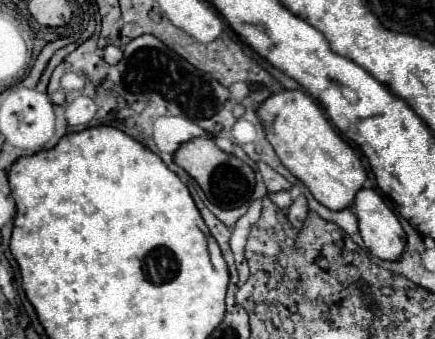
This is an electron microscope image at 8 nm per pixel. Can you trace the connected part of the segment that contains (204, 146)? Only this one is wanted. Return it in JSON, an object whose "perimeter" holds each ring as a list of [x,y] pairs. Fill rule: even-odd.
{"perimeter":[[[199,136],[199,138],[193,138],[185,144],[181,144],[177,148],[177,152],[173,154],[173,162],[177,166],[181,166],[193,180],[197,180],[197,184],[203,188],[205,196],[219,208],[237,208],[251,200],[253,186],[255,186],[255,172],[251,170],[251,166],[247,166],[233,154],[223,152],[213,142],[211,136]]]}

